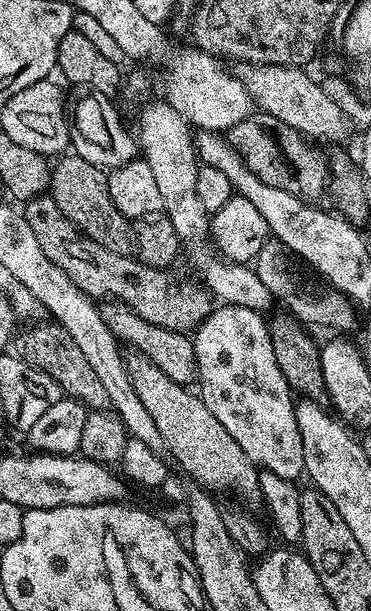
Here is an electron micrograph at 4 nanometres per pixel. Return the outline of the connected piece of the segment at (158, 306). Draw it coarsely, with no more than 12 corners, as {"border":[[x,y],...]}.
{"border":[[51,195],[23,212],[47,259],[89,297],[194,332],[215,307],[204,286],[107,251]]}

